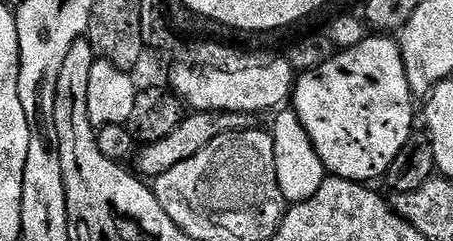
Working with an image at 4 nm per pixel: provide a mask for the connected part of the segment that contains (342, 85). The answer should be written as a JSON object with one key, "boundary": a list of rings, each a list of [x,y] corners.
{"boundary":[[[369,35],[358,47],[339,50],[322,67],[299,74],[290,98],[291,108],[296,110],[310,143],[318,151],[325,170],[333,177],[347,181],[372,183],[375,177],[383,178],[388,172],[394,155],[406,147],[406,139],[414,132],[412,120],[417,120],[410,83],[406,79],[406,67],[400,63],[400,43],[388,35]]]}

